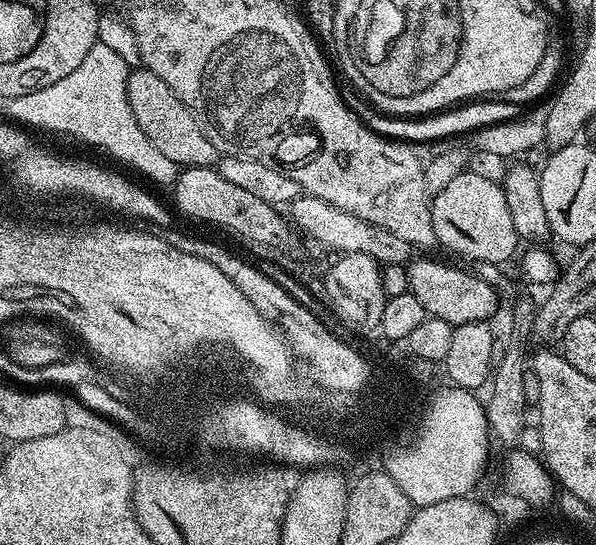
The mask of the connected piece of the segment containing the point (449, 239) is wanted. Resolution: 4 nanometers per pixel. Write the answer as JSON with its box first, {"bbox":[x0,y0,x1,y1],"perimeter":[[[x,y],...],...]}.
{"bbox":[430,172,520,264],"perimeter":[[[464,172],[444,188],[444,192],[433,195],[430,215],[438,246],[447,246],[454,254],[470,258],[475,262],[496,262],[506,264],[520,246],[516,228],[512,228],[512,215],[508,213],[508,200],[504,200],[501,185],[473,172]]]}

